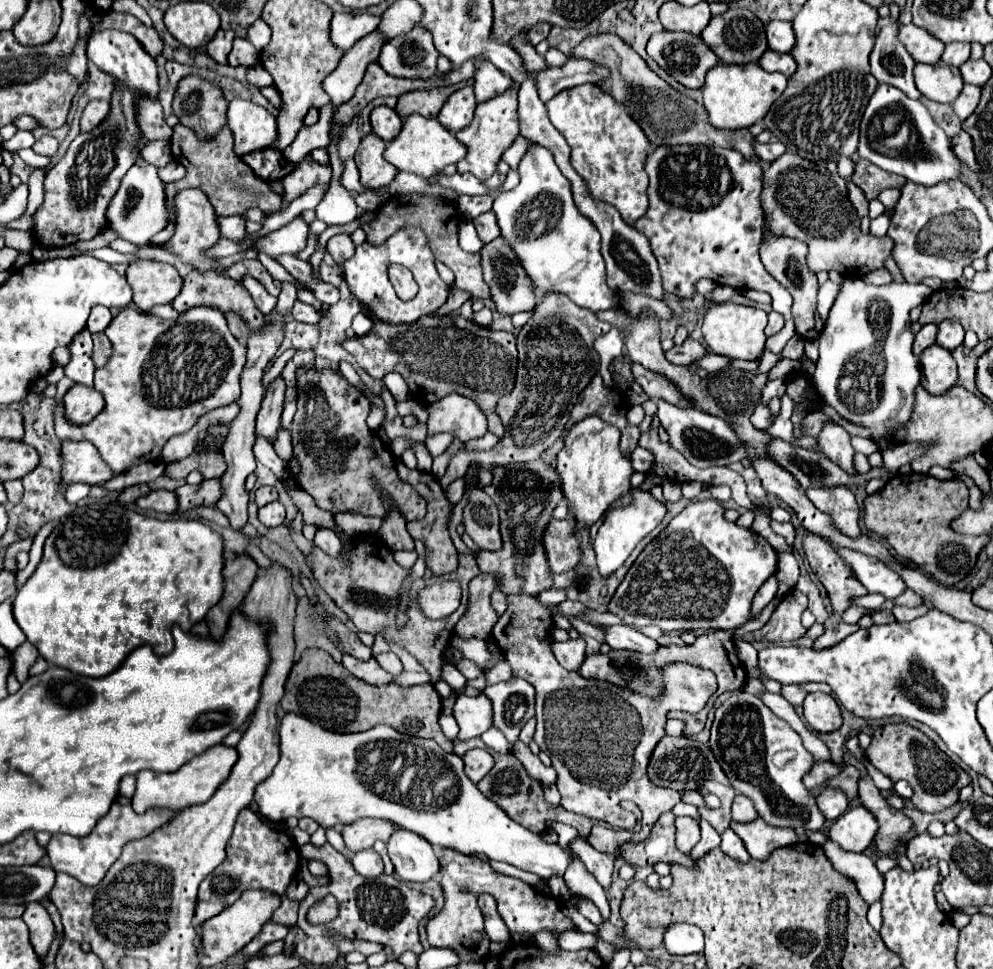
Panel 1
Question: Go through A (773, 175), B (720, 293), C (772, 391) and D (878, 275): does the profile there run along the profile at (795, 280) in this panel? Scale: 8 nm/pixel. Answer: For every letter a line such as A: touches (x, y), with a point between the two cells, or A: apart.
A: touches (800, 241)
B: apart
C: apart
D: apart

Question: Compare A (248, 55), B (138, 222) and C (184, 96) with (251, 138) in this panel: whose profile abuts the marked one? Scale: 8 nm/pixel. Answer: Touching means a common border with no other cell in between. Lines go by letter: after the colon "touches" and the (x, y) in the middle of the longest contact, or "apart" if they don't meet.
A: apart
B: apart
C: touches (225, 114)

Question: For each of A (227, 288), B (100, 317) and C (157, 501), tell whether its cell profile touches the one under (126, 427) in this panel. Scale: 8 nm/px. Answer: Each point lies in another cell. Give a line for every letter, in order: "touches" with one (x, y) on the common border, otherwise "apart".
A: touches (204, 306)
B: touches (108, 324)
C: apart

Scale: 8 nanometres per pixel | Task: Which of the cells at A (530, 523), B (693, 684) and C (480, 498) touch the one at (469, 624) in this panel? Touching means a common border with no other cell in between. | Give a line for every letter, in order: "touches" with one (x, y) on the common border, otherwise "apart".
A: touches (494, 575)
B: touches (493, 627)
C: apart

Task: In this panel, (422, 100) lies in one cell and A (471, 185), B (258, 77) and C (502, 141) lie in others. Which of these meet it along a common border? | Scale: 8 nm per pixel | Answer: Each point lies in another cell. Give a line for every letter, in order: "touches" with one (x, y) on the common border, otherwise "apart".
A: apart
B: apart
C: apart

